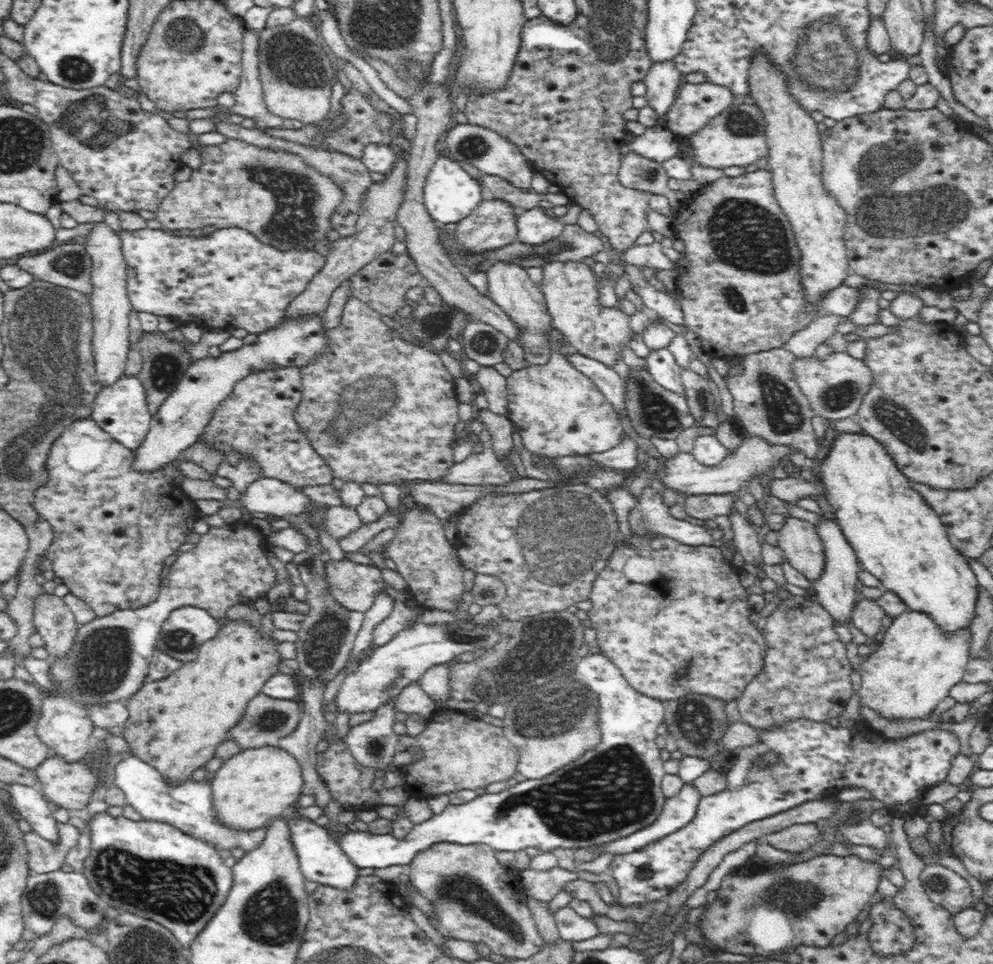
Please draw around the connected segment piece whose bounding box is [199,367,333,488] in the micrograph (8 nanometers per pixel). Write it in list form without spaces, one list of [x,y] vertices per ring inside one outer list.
[[[281,367],[250,374],[239,380],[225,400],[214,408],[213,416],[209,424],[206,424],[199,440],[208,443],[212,448],[223,450],[224,456],[228,451],[238,453],[240,458],[245,456],[246,460],[258,464],[261,477],[276,478],[296,488],[330,485],[333,480],[332,471],[324,459],[314,451],[294,421],[294,410],[300,404],[300,398],[302,398],[302,375],[299,367]]]

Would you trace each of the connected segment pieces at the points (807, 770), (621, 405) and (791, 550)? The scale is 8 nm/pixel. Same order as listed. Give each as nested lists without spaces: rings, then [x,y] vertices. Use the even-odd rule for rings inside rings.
[[[808,719],[788,721],[776,728],[762,727],[760,733],[761,743],[740,750],[734,768],[726,776],[727,789],[704,796],[697,805],[696,816],[686,826],[639,851],[617,855],[611,861],[612,876],[620,886],[620,904],[660,901],[686,880],[686,874],[706,848],[730,832],[798,807],[802,802],[814,801],[832,788],[866,788],[876,800],[886,802],[894,810],[914,810],[920,806],[918,800],[924,788],[944,780],[950,772],[950,760],[960,752],[956,734],[938,730],[937,726],[898,742],[870,738],[864,734],[862,725],[833,728],[826,722]],[[766,753],[774,753],[778,760],[774,764],[767,762],[763,758]]]
[[[578,351],[571,354],[564,354],[570,366],[582,372],[600,389],[612,409],[618,413],[618,418],[627,417],[627,404],[625,401],[625,384],[614,368],[604,365],[597,360],[585,357]]]
[[[789,517],[786,524],[778,532],[778,551],[790,566],[813,584],[822,576],[826,566],[826,553],[823,542],[816,532],[816,528],[796,517]]]

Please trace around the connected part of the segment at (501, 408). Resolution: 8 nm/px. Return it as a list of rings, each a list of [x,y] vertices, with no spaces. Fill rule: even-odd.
[[[482,367],[476,373],[483,394],[489,399],[489,410],[494,414],[507,415],[507,380],[492,367]]]

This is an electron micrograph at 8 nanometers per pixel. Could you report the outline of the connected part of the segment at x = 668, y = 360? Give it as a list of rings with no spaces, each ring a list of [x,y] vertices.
[[[666,348],[651,350],[647,360],[650,376],[666,390],[684,395],[682,385],[683,369],[676,363],[674,356]]]

